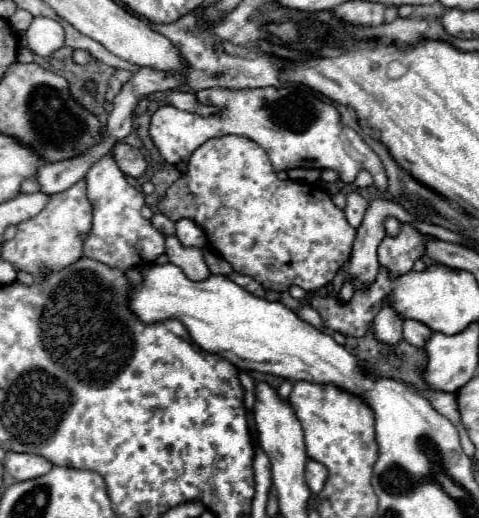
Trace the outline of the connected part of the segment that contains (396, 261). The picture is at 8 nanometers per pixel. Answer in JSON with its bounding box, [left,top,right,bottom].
[378,224,426,276]

